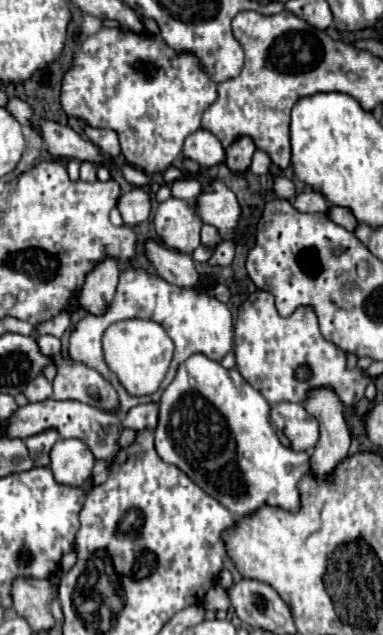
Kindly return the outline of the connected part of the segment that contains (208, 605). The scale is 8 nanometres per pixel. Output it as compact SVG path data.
M218 583L212 586L219 588L215 590L209 590L205 596L204 607L206 610L228 610L229 599L226 590L224 590Z

